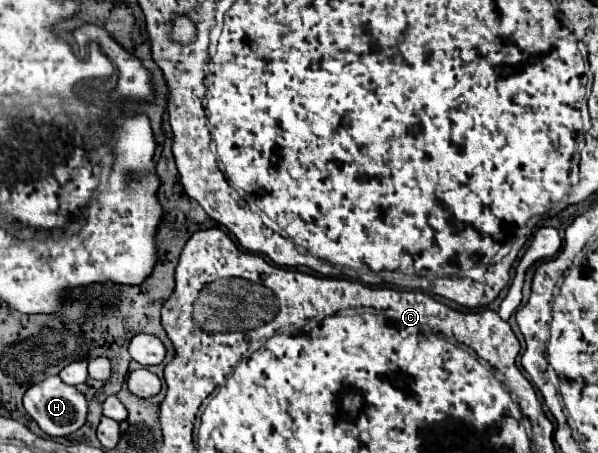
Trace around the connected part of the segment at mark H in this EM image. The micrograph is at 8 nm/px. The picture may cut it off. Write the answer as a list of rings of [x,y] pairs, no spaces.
[[[47,376],[43,382],[29,386],[23,396],[23,406],[27,414],[39,424],[39,428],[49,436],[69,436],[71,432],[79,430],[85,424],[87,416],[85,396],[77,388],[61,382],[59,376]]]

